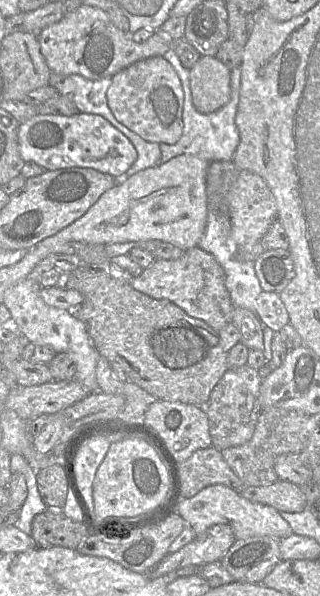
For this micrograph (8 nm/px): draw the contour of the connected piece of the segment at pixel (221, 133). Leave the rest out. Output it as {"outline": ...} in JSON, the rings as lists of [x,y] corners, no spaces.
{"outline":[[[173,48],[162,55],[176,71],[184,94],[182,121],[183,131],[180,139],[175,144],[159,143],[161,158],[159,164],[166,163],[178,155],[194,155],[208,162],[229,161],[233,159],[236,148],[240,142],[240,136],[235,124],[235,116],[239,103],[239,92],[241,85],[241,67],[236,66],[230,75],[230,99],[220,109],[209,114],[199,113],[192,102],[190,91],[189,70],[182,66]]]}

